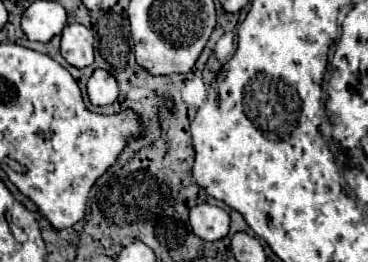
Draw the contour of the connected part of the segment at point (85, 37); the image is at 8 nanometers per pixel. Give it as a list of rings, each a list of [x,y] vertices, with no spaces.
[[[67,24],[61,32],[61,56],[75,68],[93,64],[93,32],[83,24]]]

